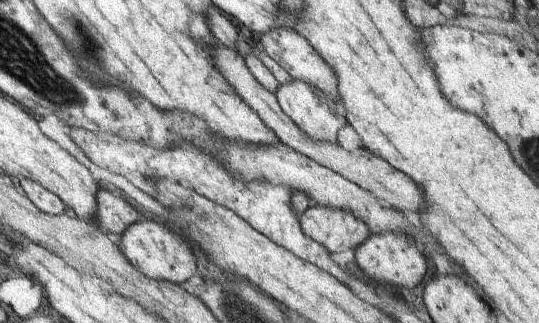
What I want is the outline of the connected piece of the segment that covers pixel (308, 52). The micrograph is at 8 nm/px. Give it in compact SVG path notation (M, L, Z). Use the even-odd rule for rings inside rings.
M278 27L278 29L272 29L272 31L262 33L260 42L266 54L278 63L280 67L284 68L284 71L288 72L293 79L300 79L300 81L310 83L312 87L318 87L318 89L328 96L339 108L341 104L339 103L338 89L336 89L334 71L332 71L330 65L312 49L310 43L308 43L304 37L292 29L288 29L288 27Z

